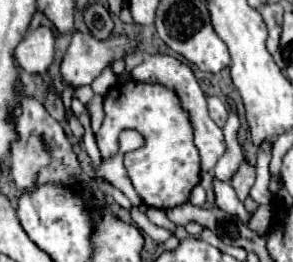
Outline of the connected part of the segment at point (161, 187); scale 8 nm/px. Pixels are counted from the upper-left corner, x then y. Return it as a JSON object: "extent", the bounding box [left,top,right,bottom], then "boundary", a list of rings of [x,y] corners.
{"extent":[95,79,201,211],"boundary":[[[127,79],[109,87],[103,99],[103,111],[103,125],[95,133],[103,159],[117,155],[117,135],[123,129],[135,127],[135,131],[139,131],[145,139],[143,147],[123,155],[123,165],[141,201],[147,207],[163,211],[187,203],[191,189],[201,181],[201,167],[199,149],[193,143],[189,113],[183,111],[179,97],[173,91],[167,91],[161,83],[139,83],[135,79]]]}

